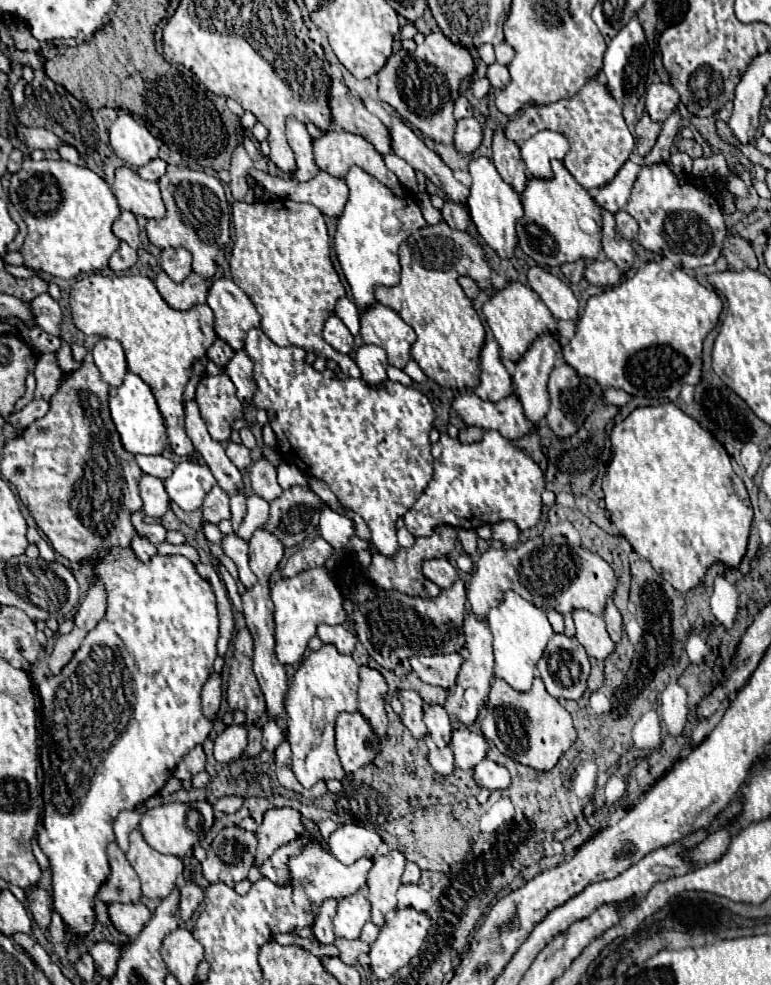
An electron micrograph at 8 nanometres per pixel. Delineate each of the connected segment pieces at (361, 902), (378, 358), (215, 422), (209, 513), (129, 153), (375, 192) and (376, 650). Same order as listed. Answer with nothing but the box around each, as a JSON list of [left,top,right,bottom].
[[333,888,371,940],[355,344,389,386],[195,372,243,442],[203,488,231,524],[109,116,159,168],[335,166,425,310],[353,580,465,668]]

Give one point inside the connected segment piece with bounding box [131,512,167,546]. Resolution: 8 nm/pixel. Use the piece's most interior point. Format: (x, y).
(156, 533)

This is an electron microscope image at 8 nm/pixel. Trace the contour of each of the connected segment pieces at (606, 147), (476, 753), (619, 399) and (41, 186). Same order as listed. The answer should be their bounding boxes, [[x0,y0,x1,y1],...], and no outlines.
[[505,78,635,190],[451,728,489,770],[603,388,631,406],[11,160,119,278]]

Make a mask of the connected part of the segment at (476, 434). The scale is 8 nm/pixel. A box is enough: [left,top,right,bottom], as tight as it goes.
[459,426,483,444]

